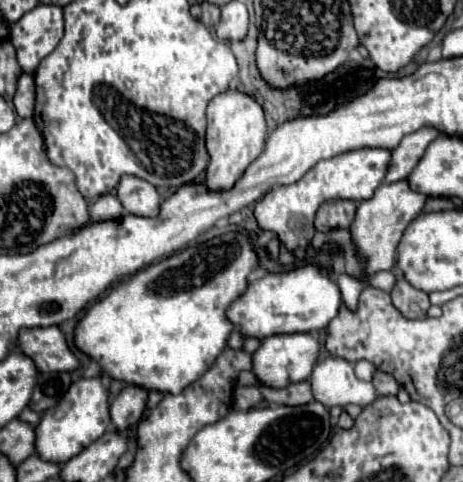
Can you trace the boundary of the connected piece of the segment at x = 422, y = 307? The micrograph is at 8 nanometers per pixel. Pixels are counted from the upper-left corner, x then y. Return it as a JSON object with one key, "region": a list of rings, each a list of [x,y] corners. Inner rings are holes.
{"region":[[[398,277],[398,283],[392,289],[390,297],[392,297],[392,305],[408,319],[424,319],[426,311],[430,307],[428,295],[424,291],[414,289],[402,277]]]}

